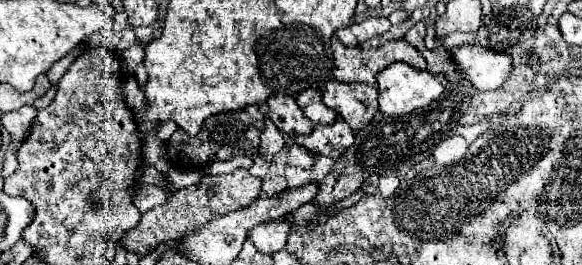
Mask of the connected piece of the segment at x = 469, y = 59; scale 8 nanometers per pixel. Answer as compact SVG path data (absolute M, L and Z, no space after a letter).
M457 46L451 48L459 72L477 90L497 90L513 70L513 58L505 52L493 52L485 46Z

